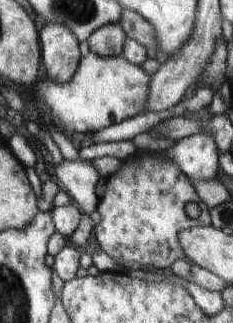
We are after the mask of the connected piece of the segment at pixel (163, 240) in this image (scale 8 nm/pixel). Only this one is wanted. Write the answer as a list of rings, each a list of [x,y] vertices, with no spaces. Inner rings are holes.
[[[151,155],[129,159],[115,175],[111,175],[96,210],[101,215],[101,223],[93,228],[97,243],[109,257],[128,266],[165,269],[173,261],[185,259],[179,245],[179,231],[211,226],[210,209],[201,201],[187,175],[165,157]],[[188,203],[199,207],[201,214],[196,219],[185,212]]]

